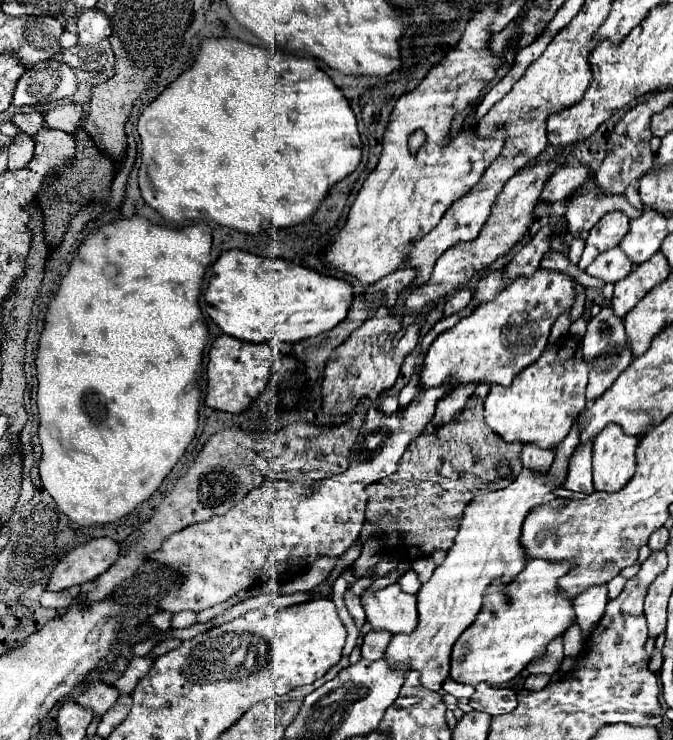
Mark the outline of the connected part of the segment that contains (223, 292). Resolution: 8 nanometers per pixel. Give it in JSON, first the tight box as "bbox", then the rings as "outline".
{"bbox":[205,250,353,342],"outline":[[[229,250],[221,254],[211,272],[213,276],[205,292],[207,314],[225,334],[243,342],[267,342],[273,338],[279,342],[299,342],[317,336],[343,322],[353,302],[353,286],[347,280],[323,276],[311,268],[297,266],[281,258],[261,258],[243,250]]]}

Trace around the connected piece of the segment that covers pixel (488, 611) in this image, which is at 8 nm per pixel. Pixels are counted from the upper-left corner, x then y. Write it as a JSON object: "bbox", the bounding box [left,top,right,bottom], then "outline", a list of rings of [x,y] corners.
{"bbox":[451,558,575,686],"outline":[[[531,558],[511,584],[491,588],[491,594],[495,594],[491,608],[483,608],[453,646],[451,678],[471,686],[479,682],[501,686],[525,670],[531,660],[543,656],[547,644],[563,636],[575,620],[573,600],[567,598],[557,584],[559,578],[569,572],[569,566],[565,560],[547,562]]]}

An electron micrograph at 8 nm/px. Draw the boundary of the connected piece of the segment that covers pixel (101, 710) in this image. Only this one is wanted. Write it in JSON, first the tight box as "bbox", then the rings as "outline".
{"bbox":[79,682,119,718],"outline":[[[93,682],[89,684],[87,690],[83,690],[83,694],[79,696],[79,704],[89,708],[93,712],[93,718],[103,718],[117,702],[119,698],[119,690],[113,686],[107,686],[103,682]]]}

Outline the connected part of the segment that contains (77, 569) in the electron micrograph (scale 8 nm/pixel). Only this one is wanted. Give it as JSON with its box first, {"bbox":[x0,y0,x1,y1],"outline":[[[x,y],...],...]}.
{"bbox":[47,538,119,590],"outline":[[[95,538],[85,546],[71,550],[53,570],[47,590],[65,590],[75,584],[93,582],[101,576],[119,554],[119,542],[111,538]]]}

